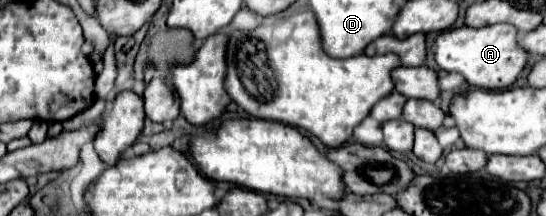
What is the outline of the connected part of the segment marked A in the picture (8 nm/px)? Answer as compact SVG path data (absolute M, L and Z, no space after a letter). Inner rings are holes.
M509 23L489 25L481 29L459 27L443 31L435 41L435 61L445 71L461 73L471 87L507 89L511 87L527 65L527 51L517 41L517 29Z

